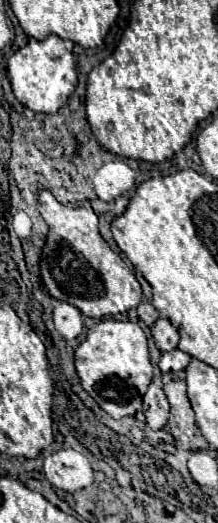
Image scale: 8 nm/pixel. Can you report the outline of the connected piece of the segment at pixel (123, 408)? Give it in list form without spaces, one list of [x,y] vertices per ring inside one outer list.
[[[103,319],[95,323],[87,331],[85,341],[75,349],[75,369],[83,389],[113,419],[135,415],[141,409],[143,393],[147,391],[153,377],[147,337],[143,329],[131,321]]]

